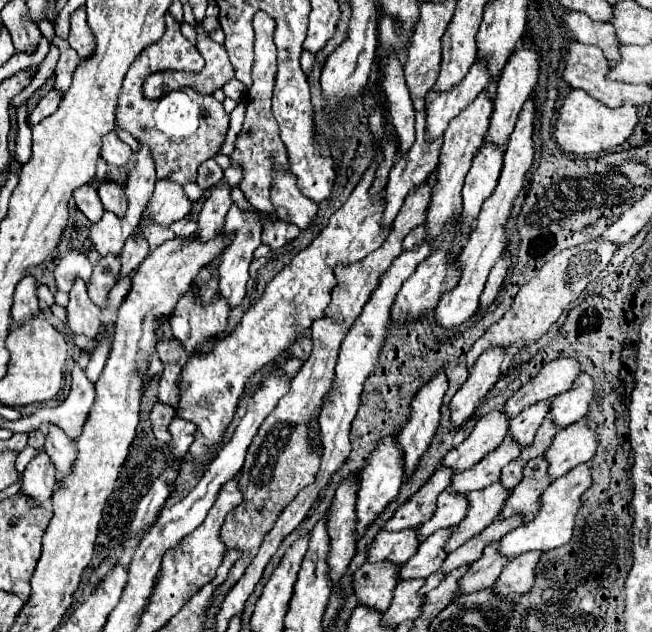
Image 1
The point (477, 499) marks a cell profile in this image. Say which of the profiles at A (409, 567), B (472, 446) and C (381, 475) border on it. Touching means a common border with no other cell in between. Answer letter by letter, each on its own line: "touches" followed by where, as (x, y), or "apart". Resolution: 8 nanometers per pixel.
A: touches (446, 541)
B: apart
C: apart

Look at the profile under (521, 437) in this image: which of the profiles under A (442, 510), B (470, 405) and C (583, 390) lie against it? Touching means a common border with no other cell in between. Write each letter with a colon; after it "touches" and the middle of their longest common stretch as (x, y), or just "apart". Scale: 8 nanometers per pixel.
A: apart
B: apart
C: touches (548, 409)

